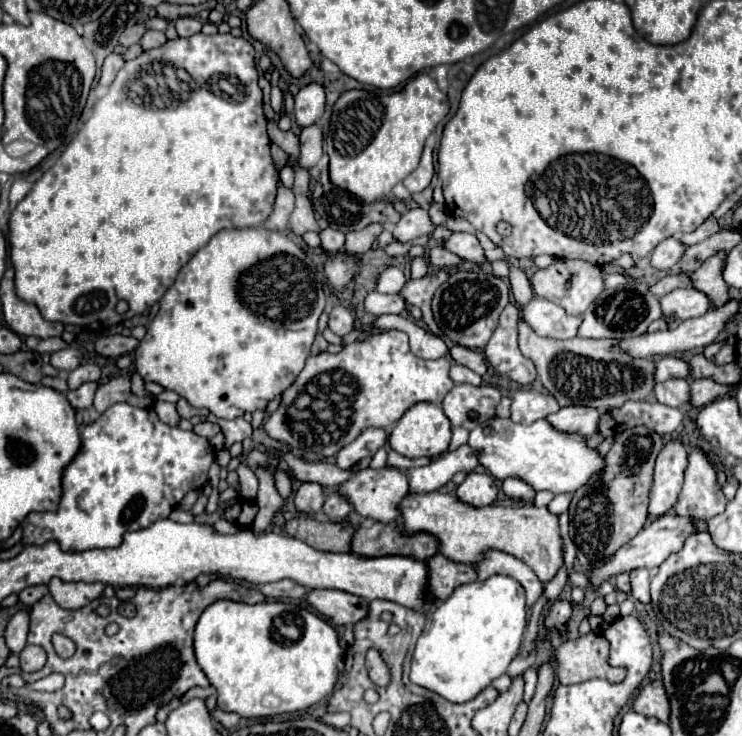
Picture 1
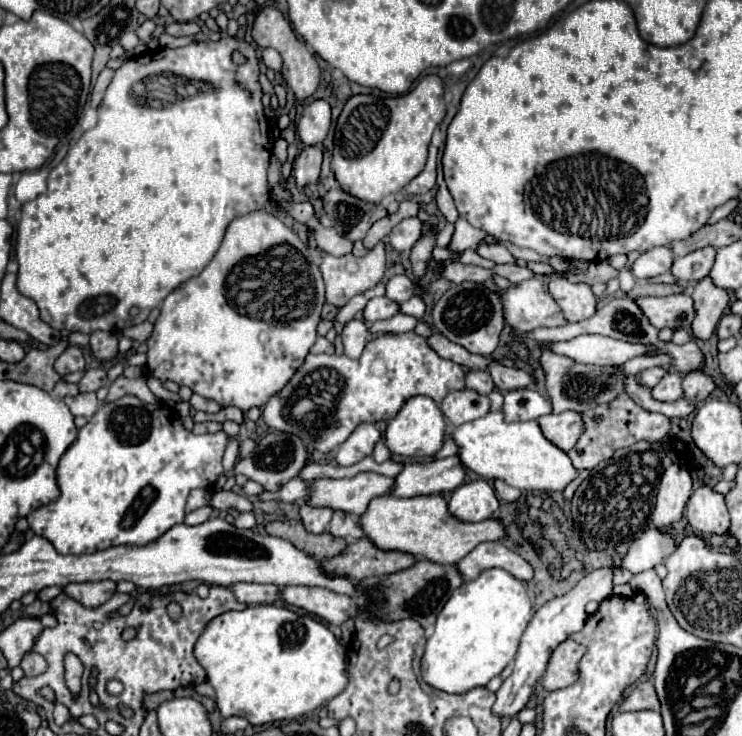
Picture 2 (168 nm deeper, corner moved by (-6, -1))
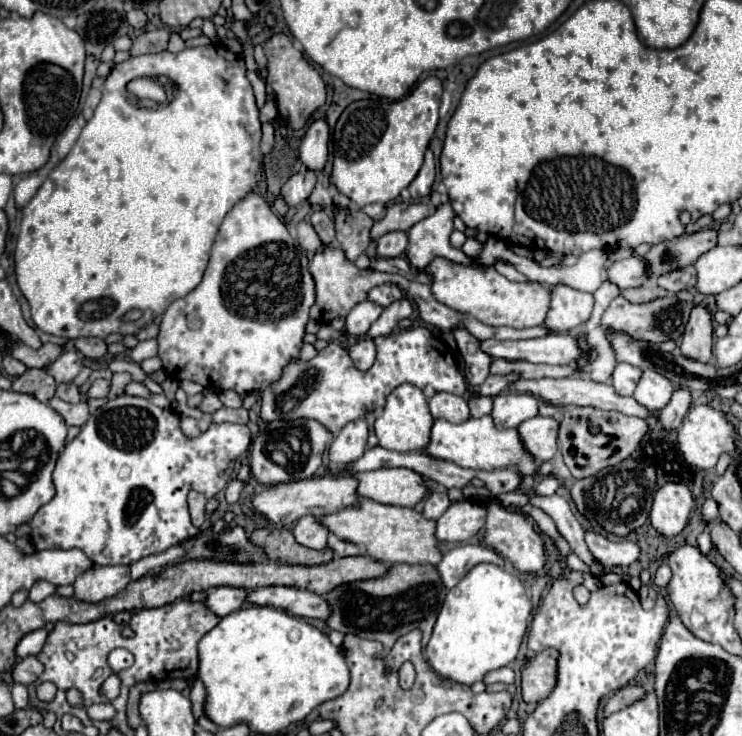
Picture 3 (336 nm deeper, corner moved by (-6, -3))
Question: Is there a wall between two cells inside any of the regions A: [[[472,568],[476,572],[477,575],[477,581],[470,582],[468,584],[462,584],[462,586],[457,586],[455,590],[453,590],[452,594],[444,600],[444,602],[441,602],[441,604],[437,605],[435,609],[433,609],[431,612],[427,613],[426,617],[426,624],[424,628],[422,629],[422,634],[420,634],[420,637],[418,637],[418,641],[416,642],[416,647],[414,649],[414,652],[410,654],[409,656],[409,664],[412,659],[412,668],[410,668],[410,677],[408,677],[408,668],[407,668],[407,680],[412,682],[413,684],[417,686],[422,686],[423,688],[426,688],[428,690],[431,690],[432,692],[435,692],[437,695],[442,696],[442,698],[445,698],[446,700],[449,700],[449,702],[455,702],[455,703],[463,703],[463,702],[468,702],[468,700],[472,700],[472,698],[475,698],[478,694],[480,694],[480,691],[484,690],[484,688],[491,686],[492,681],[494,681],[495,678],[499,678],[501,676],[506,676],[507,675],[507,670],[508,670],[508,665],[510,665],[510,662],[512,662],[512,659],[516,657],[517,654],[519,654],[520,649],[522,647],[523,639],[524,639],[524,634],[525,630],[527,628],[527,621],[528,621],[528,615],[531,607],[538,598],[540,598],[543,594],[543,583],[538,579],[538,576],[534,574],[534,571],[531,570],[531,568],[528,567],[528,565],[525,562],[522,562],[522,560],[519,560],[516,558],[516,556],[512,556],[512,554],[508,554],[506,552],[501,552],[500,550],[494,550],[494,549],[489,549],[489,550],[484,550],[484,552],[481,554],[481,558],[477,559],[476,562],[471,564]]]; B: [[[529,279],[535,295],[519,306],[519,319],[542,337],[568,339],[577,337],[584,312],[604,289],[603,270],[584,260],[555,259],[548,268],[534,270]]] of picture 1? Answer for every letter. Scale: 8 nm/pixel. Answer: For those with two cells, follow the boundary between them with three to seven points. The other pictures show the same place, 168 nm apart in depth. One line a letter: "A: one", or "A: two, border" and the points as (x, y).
A: two, border (477, 581), (493, 573), (513, 577), (524, 591), (526, 607), (529, 610)
B: two, border (535, 295), (554, 301), (566, 313), (582, 315)

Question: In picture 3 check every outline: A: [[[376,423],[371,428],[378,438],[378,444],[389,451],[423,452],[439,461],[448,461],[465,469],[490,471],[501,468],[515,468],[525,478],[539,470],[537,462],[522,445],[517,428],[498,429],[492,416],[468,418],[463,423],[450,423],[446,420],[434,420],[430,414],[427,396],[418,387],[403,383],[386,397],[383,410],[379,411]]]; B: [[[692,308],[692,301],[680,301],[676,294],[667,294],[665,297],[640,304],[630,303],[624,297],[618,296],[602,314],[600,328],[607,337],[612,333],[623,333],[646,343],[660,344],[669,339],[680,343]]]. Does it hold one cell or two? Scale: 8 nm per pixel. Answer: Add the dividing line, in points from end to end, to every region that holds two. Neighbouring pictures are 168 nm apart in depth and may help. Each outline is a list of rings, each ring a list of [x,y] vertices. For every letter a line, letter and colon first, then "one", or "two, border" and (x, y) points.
A: two, border (435, 420), (430, 426), (429, 440), (422, 449), (423, 451)
B: one

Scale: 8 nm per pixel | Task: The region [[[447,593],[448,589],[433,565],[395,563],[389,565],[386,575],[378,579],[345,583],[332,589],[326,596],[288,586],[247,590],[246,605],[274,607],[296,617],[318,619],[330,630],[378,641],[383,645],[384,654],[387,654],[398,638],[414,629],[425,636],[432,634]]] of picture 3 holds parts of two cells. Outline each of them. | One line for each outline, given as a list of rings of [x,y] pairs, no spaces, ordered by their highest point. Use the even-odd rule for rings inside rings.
[[[395,563],[389,565],[386,575],[378,577],[378,579],[345,583],[327,593],[325,598],[330,606],[330,616],[324,623],[330,630],[339,631],[344,635],[353,634],[357,638],[378,641],[383,645],[384,654],[387,654],[398,638],[414,629],[418,629],[425,636],[432,634],[439,609],[442,607],[447,593],[448,589],[442,583],[441,577],[438,576],[433,565]]]
[[[269,586],[247,590],[246,605],[274,607],[290,615],[318,619],[322,623],[330,616],[330,606],[325,596],[296,587]]]

